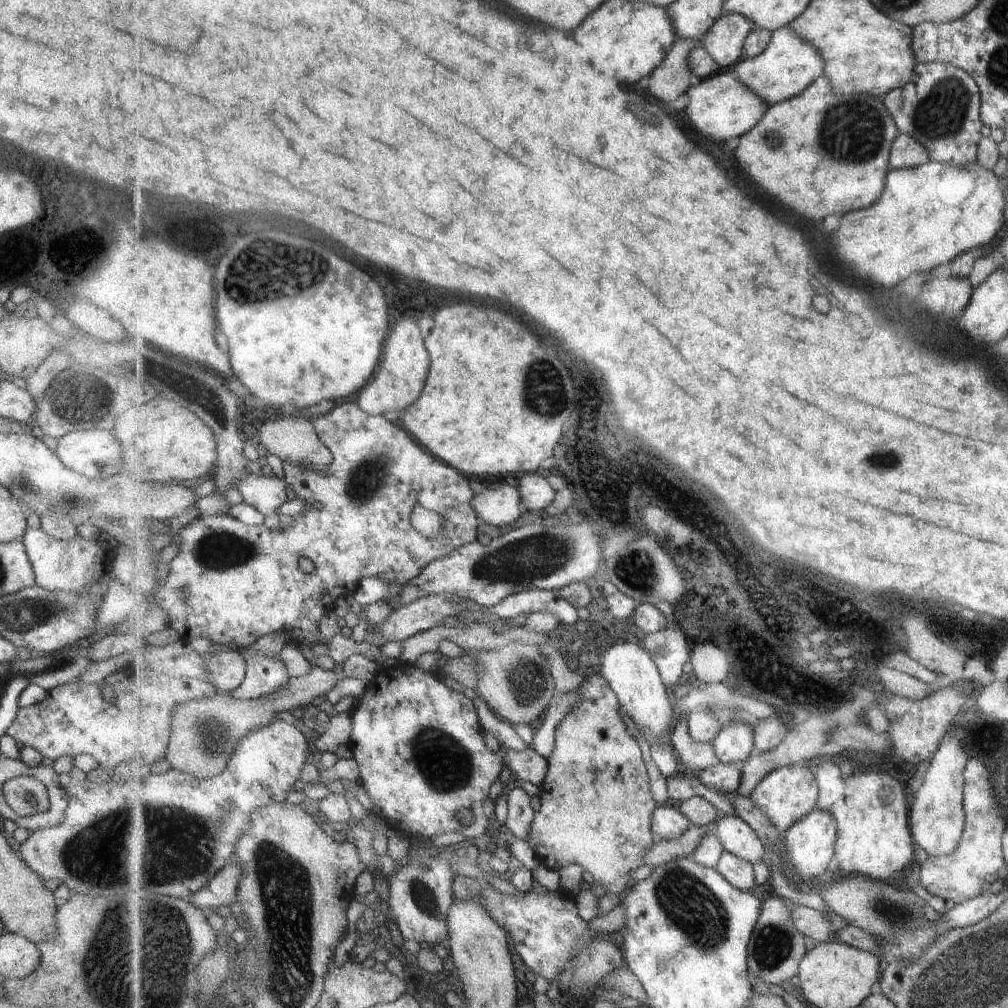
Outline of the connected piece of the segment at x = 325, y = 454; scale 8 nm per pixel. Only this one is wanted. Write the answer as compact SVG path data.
M284 415L279 420L267 422L257 432L260 442L264 448L274 454L283 464L306 469L322 469L328 467L334 461L334 454L326 440L320 437L313 426L313 423L305 418L293 415Z

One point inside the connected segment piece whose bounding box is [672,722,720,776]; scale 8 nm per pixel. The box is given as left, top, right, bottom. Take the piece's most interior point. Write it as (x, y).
(696, 757)

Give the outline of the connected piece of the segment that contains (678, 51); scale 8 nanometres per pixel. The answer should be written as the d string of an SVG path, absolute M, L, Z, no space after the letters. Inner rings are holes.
M679 39L666 60L649 77L647 92L671 106L689 88L699 86L701 79L689 66L689 54L701 46L701 40Z

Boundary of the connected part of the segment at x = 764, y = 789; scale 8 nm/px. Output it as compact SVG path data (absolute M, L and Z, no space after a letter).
M805 764L789 765L768 774L752 792L754 803L763 810L781 832L787 832L795 823L809 816L818 806L816 773Z

